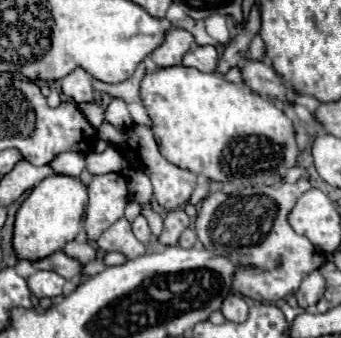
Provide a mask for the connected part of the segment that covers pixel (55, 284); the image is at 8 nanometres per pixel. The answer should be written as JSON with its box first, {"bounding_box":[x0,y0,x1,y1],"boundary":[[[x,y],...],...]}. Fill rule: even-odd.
{"bounding_box":[28,271,66,299],"boundary":[[[36,271],[32,277],[28,277],[28,287],[38,299],[40,297],[50,297],[50,299],[60,297],[64,283],[66,279],[54,271]]]}

